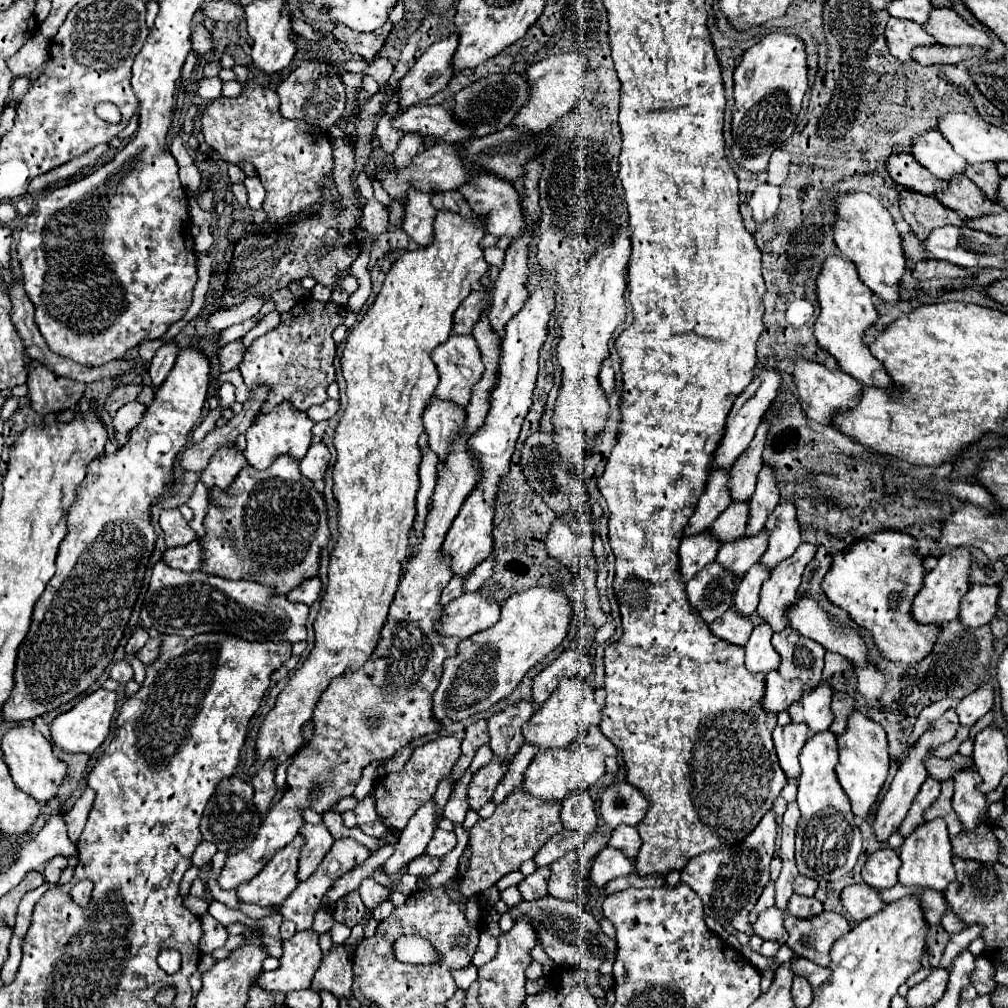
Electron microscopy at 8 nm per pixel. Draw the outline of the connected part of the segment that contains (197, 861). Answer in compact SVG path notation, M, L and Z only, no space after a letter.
M202 841L198 847L196 847L196 851L194 851L194 855L192 855L192 865L194 867L204 867L204 865L208 865L210 861L212 861L212 855L216 853L216 845L214 843L208 843L208 841Z

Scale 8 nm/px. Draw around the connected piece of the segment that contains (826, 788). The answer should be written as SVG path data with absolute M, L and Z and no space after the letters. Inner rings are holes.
M830 731L816 733L812 739L806 741L800 753L800 765L802 765L802 775L798 779L798 807L800 807L800 821L796 827L796 867L800 875L812 877L818 883L830 883L842 879L846 873L850 873L856 865L856 859L862 849L862 835L860 829L854 821L854 815L850 811L850 801L846 793L842 791L838 779L836 779L836 767L838 763L838 743L836 735Z

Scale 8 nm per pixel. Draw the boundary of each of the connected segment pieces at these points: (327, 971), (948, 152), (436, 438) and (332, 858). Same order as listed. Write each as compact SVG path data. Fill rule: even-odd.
M344 945L332 947L330 955L322 961L310 985L314 991L334 991L338 997L352 997L352 963Z
M930 129L930 133L918 135L912 141L910 153L922 167L926 167L944 181L948 181L954 173L964 173L964 157L956 155L948 141L934 129Z
M432 395L422 417L424 429L430 435L430 447L440 459L444 459L450 449L450 441L456 439L454 433L464 427L464 409L460 409L460 405L452 405L452 401L440 401L440 397Z
M338 839L338 841L332 845L330 853L328 853L328 855L324 857L324 861L320 863L320 867L308 877L308 881L300 883L300 885L294 889L294 893L282 903L280 913L284 915L284 919L294 921L294 923L296 923L296 931L306 931L306 929L310 929L312 923L314 923L314 913L316 913L316 909L320 907L320 901L322 901L324 893L330 889L330 885L332 885L338 877L342 877L344 873L348 873L350 869L354 869L358 863L362 863L364 859L368 859L370 855L372 855L372 853L370 853L364 845L358 845L354 839Z

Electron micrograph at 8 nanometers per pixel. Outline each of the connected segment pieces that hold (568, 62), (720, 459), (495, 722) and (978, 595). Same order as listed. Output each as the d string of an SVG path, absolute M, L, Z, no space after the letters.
M562 53L532 65L526 71L530 83L530 99L524 105L524 109L520 109L520 113L516 113L516 117L512 119L512 127L522 127L528 129L530 133L546 133L560 117L568 115L574 103L582 99L586 65L588 61L580 53Z
M770 359L770 365L766 369L758 369L754 381L744 389L744 393L740 393L740 397L736 397L730 415L726 419L726 429L724 429L724 437L714 453L714 461L712 461L712 469L718 467L730 467L736 457L740 453L744 453L744 449L750 445L750 441L754 439L754 433L760 425L760 417L766 413L766 409L770 407L770 403L776 399L776 391L780 387L780 375L774 369L774 359Z
M520 701L488 719L488 735L490 735L490 749L500 761L510 763L518 749L522 747L522 725L530 719L534 707L530 701Z
M972 585L964 595L964 601L960 601L958 621L970 629L988 625L996 615L998 595L1000 589L996 585Z

